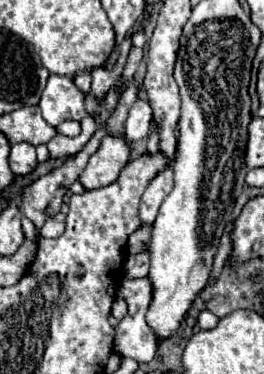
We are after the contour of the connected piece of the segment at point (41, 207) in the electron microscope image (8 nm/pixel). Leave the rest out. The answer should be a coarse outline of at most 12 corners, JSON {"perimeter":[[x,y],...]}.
{"perimeter":[[95,131],[75,157],[23,189],[19,206],[41,229],[107,135]]}

